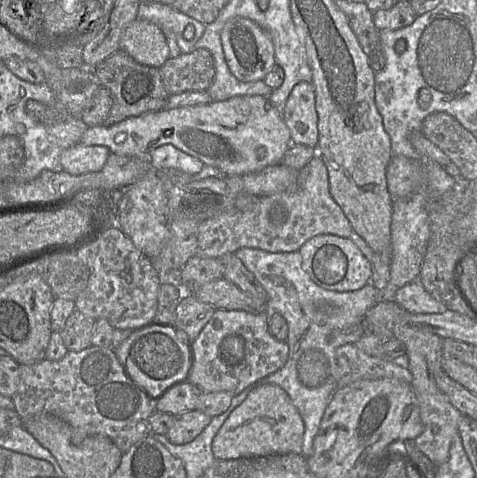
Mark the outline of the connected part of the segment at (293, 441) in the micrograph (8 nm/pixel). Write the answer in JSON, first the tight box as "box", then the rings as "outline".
{"box":[212,382,303,460],"outline":[[[259,382],[225,420],[212,441],[216,460],[302,454],[303,419],[288,394],[279,386]]]}

